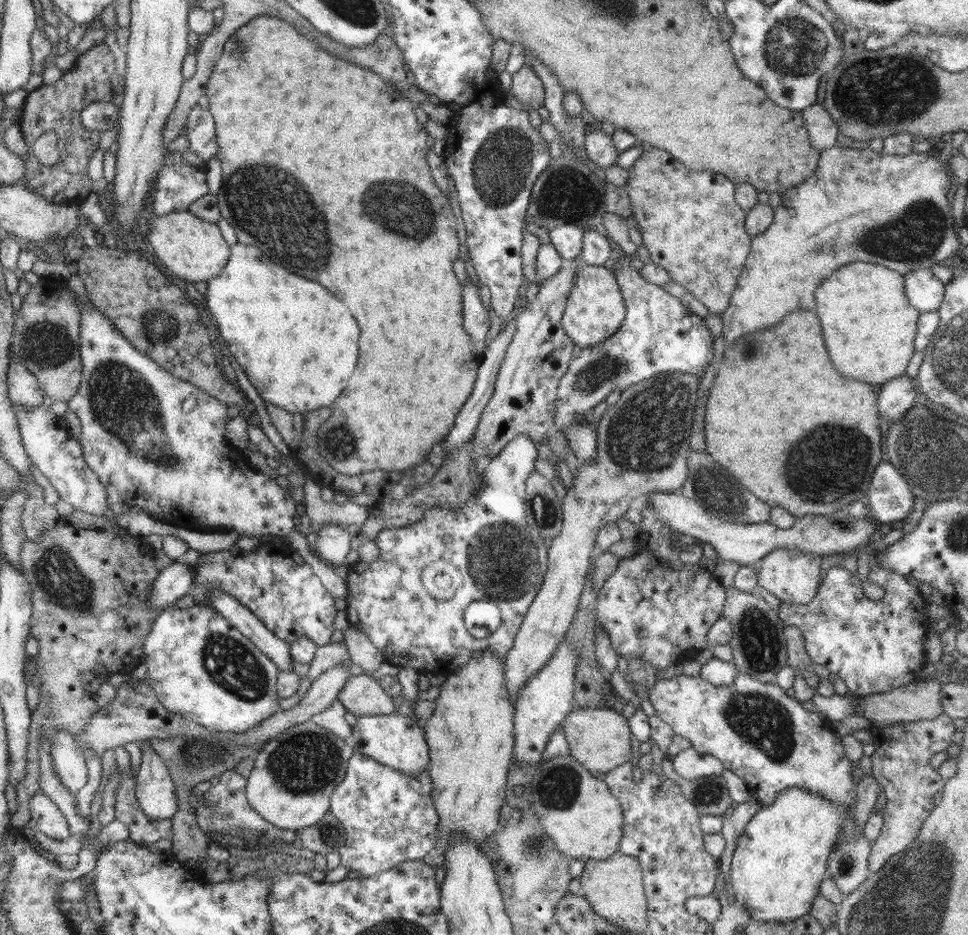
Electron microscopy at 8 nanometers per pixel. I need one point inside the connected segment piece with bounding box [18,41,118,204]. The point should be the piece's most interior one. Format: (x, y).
(56, 107)

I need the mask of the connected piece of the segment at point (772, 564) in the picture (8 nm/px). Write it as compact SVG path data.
M774 549L762 559L759 585L773 594L781 602L788 604L810 604L820 588L820 555L800 552L794 549Z

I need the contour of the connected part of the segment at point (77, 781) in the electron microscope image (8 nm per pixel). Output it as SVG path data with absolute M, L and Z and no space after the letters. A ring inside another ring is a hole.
M68 732L52 736L51 760L59 781L75 795L88 780L88 767L81 748Z

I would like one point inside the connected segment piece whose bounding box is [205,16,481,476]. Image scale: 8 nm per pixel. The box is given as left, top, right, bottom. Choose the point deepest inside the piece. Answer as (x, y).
(303, 136)

